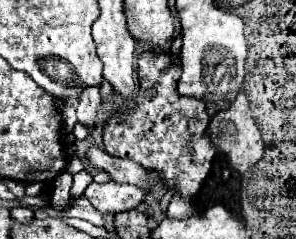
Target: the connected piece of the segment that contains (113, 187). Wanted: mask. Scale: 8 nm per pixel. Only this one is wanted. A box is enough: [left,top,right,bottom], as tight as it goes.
[84,182,144,214]

